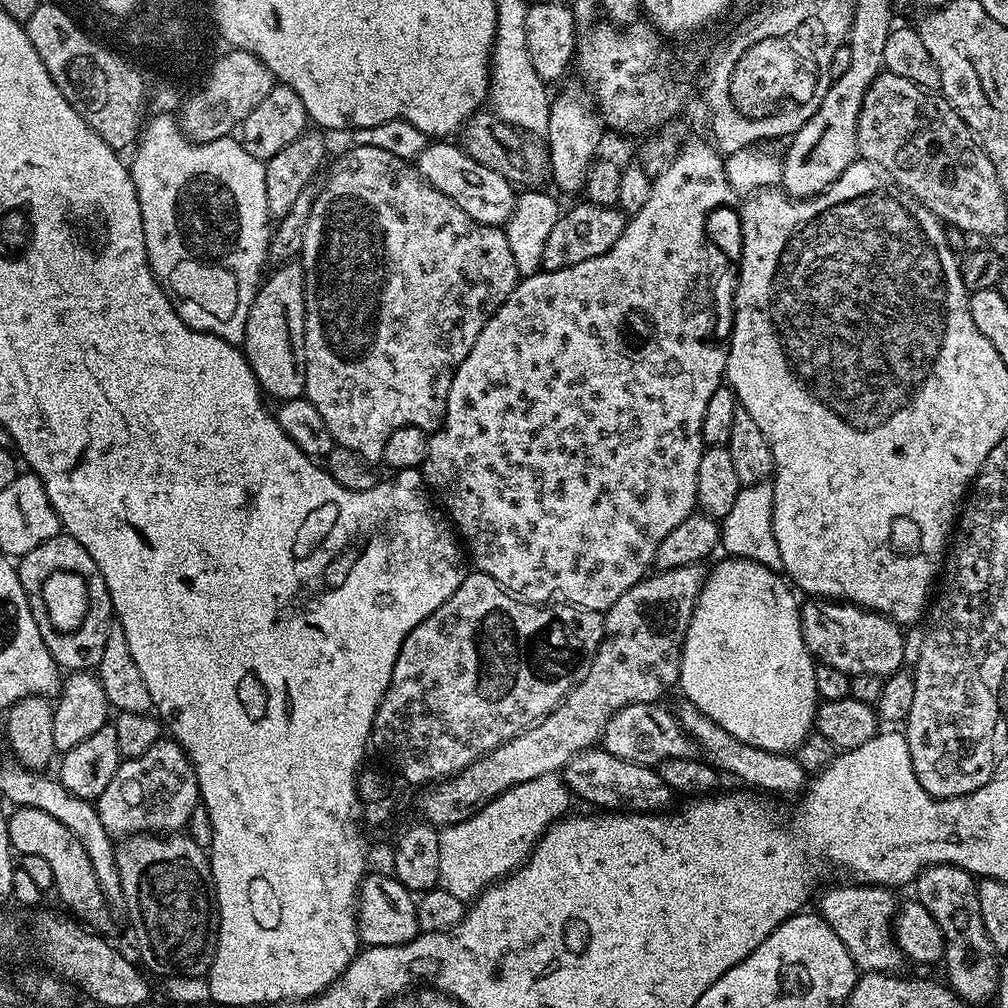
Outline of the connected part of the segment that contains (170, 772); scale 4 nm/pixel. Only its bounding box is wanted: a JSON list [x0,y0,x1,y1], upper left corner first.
[95,738,200,838]

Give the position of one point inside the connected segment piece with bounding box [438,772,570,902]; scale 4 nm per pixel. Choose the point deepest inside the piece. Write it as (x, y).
(481, 850)

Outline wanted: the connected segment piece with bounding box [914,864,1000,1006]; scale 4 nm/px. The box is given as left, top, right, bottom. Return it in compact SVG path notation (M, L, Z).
M934 864L925 868L914 881L915 899L930 910L930 918L934 918L938 930L942 930L942 969L948 975L947 985L968 1006L984 1004L987 1000L989 1003L1000 987L1000 960L994 946L990 946L990 938L986 938L986 926L982 926L977 883L977 877L956 864Z

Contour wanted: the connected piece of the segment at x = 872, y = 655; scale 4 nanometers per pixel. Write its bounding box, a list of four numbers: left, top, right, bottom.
[800,598,905,677]

